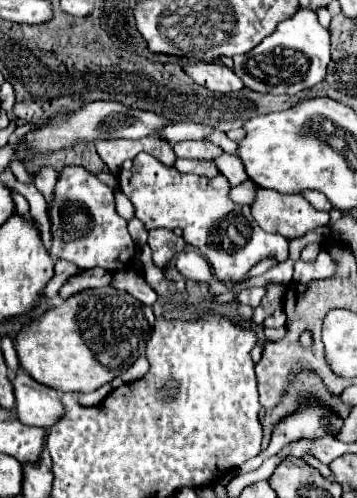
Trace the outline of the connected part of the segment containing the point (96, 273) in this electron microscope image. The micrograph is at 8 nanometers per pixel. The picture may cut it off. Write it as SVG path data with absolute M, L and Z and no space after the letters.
M101 267L83 269L79 275L75 275L75 279L67 279L67 283L63 283L63 287L59 289L59 297L69 299L77 291L93 289L93 287L105 287L109 283L111 283L111 273L109 271L105 271Z

